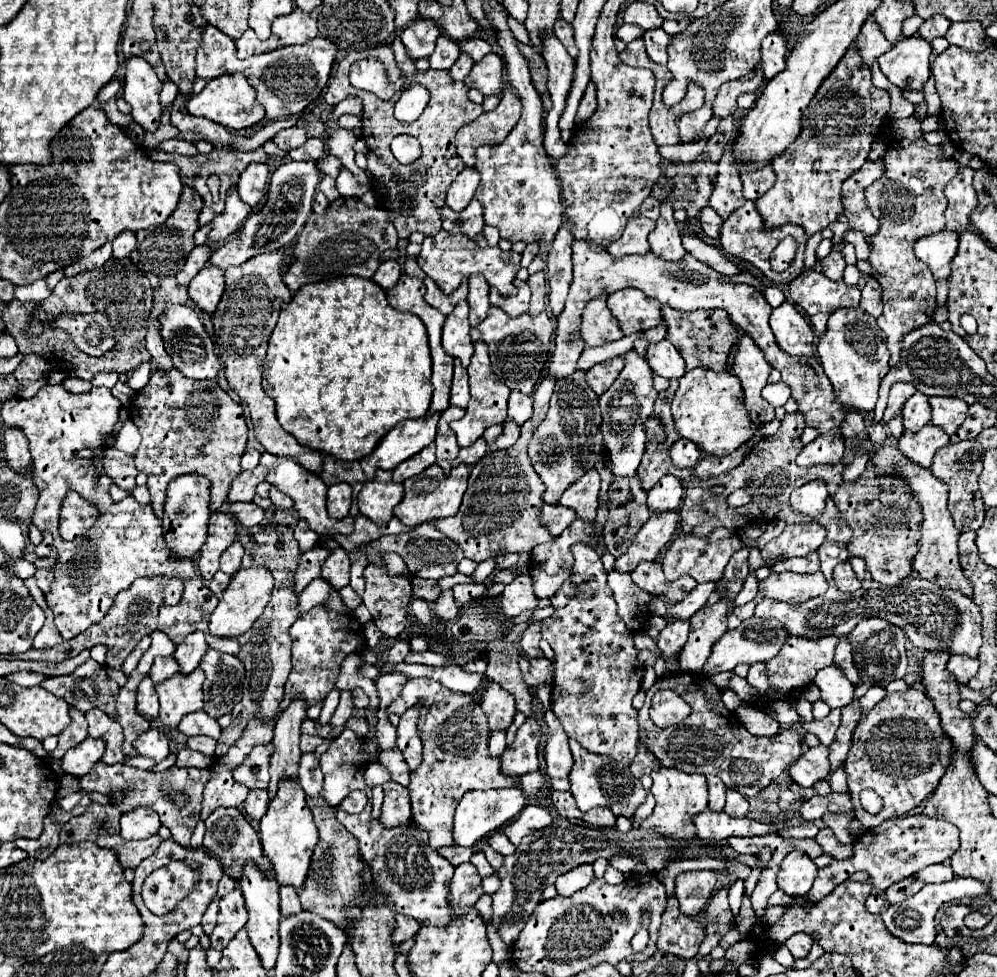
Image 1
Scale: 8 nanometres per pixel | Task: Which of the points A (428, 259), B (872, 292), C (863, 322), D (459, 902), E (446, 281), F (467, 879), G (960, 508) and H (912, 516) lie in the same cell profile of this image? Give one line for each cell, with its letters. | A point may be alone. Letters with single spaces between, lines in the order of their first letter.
A E
B
C
D F
G
H

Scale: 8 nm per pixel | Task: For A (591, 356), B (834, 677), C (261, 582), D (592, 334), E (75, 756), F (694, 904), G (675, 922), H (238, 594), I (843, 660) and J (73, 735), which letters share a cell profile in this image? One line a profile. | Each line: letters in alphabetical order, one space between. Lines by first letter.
A
B
C H
D
E
F
G
I
J

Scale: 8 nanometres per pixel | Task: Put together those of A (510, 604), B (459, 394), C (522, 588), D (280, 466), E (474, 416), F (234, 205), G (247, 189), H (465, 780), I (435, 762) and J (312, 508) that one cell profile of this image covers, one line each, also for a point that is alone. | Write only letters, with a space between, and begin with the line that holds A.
A C
B
D J
E
F
G
H I

